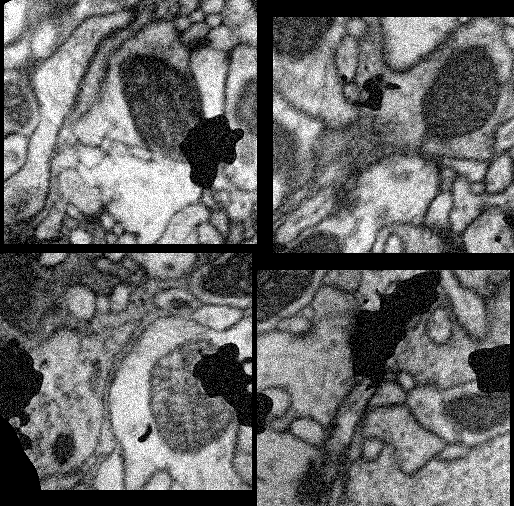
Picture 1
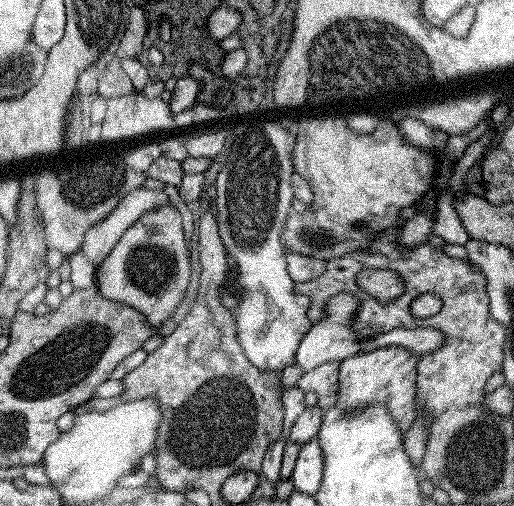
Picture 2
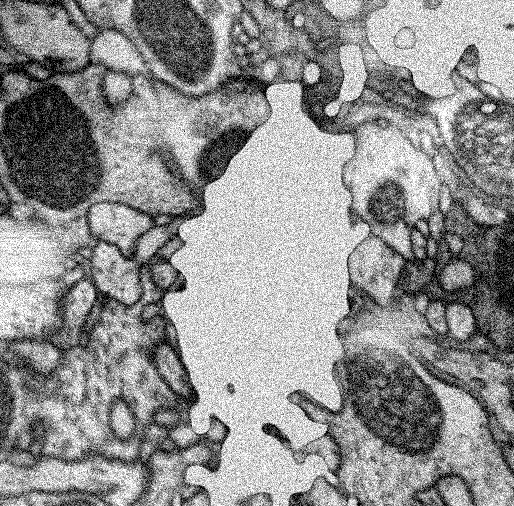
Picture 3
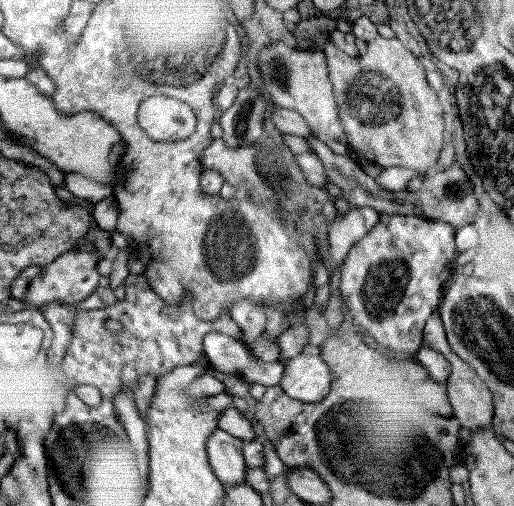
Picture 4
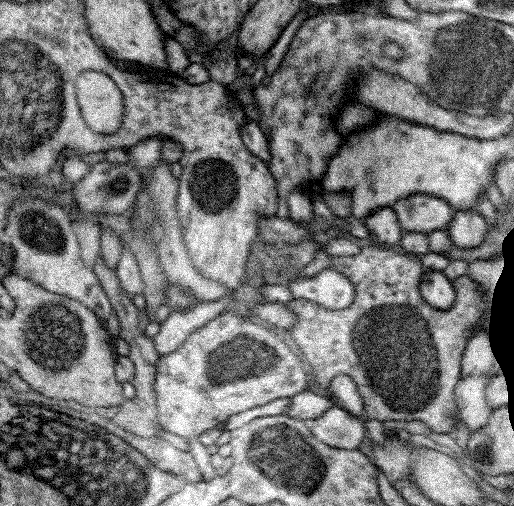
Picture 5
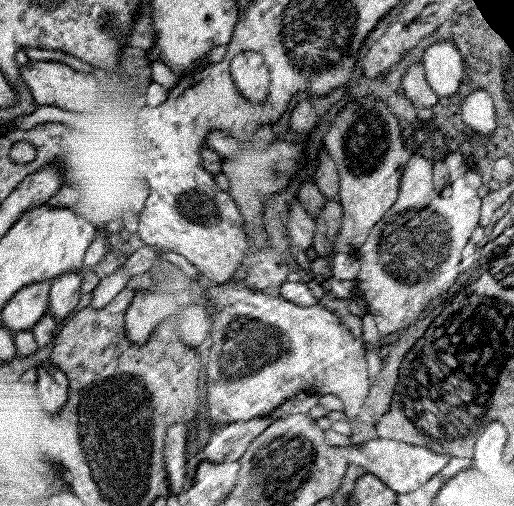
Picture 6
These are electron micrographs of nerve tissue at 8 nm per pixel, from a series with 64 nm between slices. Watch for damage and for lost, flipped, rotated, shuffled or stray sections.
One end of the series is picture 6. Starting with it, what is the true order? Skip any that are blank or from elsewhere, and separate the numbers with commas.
6, 5, 4, 3, 2, 1

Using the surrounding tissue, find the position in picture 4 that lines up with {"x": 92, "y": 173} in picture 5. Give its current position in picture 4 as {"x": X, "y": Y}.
{"x": 226, "y": 112}

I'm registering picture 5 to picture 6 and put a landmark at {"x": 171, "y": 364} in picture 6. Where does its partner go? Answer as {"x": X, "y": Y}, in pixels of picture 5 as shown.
{"x": 328, "y": 331}

